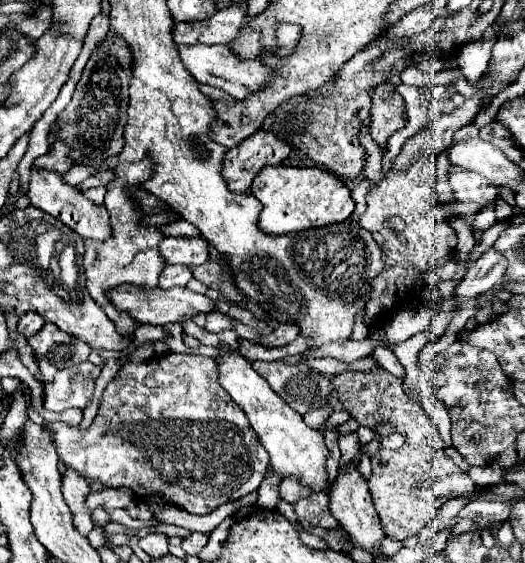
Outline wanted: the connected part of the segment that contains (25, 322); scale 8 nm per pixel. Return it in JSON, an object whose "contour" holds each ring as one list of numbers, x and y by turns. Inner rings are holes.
{"contour":[[29,310,29,312,25,312,25,314,19,318,19,322,17,322,17,332,21,332,23,336,29,338,29,336,33,336,35,332,39,332,43,324,45,324,45,320,43,320,37,312]]}

